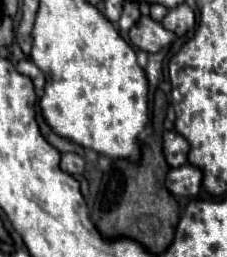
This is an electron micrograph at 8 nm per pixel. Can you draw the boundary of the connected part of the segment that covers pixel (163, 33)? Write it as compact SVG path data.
M140 17L140 21L130 29L130 43L146 53L158 53L162 47L170 45L176 35L166 31L160 23L150 17Z

